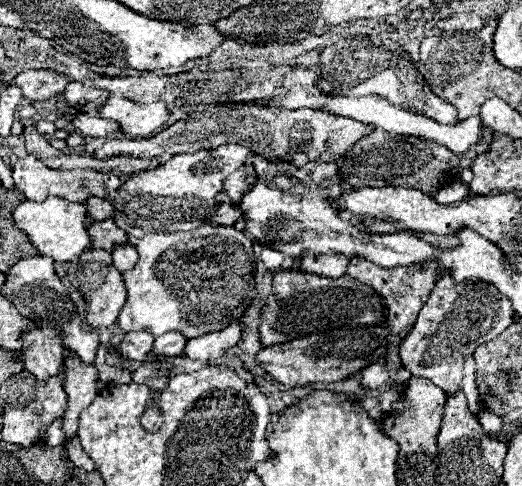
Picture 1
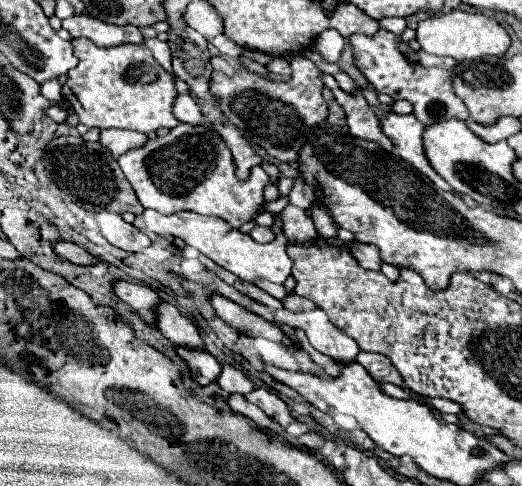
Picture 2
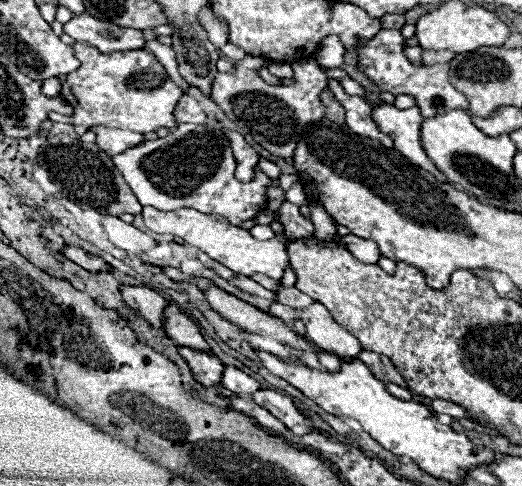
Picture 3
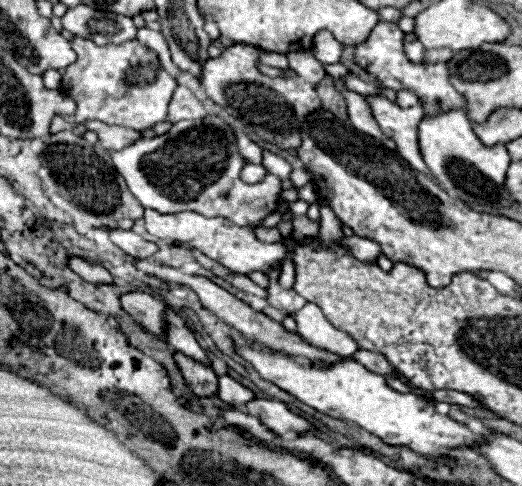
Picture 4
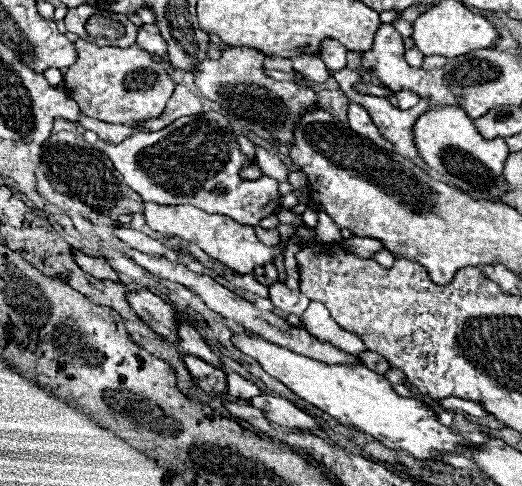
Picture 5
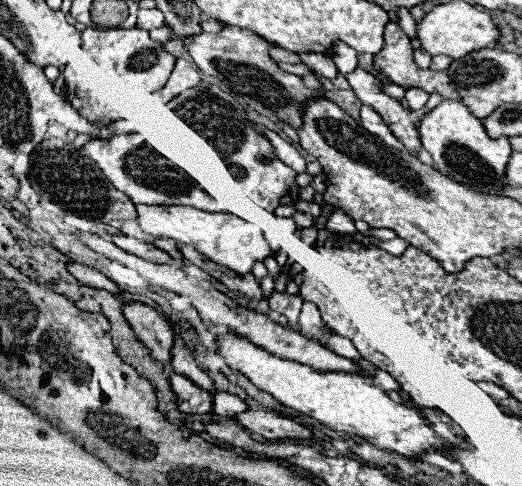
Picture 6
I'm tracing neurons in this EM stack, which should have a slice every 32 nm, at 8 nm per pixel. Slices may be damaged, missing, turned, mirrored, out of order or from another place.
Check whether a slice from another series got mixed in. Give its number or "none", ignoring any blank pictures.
1

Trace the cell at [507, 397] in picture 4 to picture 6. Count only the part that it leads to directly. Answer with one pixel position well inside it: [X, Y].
[484, 324]

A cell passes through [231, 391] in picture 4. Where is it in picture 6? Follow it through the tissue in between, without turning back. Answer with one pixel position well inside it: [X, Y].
[227, 405]

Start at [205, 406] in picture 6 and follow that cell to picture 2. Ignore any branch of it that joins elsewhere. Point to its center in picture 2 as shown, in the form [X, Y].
[205, 369]

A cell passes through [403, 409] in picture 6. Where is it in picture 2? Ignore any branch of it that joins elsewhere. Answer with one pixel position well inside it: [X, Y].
[404, 428]

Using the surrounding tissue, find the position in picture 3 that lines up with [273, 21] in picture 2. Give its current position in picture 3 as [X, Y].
[277, 27]

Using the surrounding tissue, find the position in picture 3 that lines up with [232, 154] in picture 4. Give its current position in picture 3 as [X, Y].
[229, 154]

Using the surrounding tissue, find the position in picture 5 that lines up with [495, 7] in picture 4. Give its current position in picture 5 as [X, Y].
[491, 15]

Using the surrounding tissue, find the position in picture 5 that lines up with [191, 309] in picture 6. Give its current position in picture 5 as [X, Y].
[196, 299]

